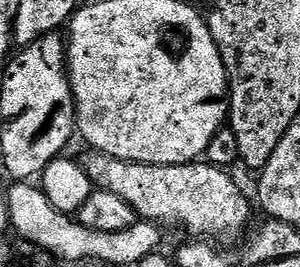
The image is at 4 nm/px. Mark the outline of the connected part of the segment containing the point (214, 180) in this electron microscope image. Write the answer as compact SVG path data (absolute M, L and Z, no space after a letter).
M91 150L85 153L82 165L93 189L118 194L141 220L155 220L161 226L181 224L189 237L207 238L212 242L232 240L239 232L249 231L248 219L252 216L249 197L240 192L223 167L207 162L158 166L126 162Z

